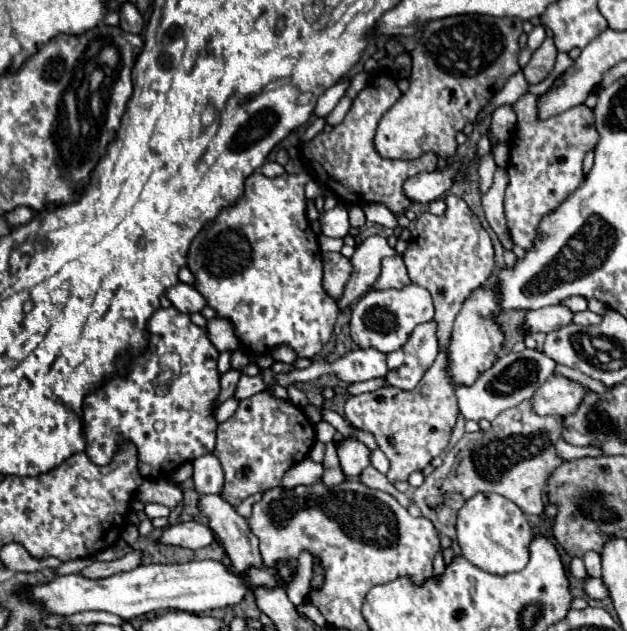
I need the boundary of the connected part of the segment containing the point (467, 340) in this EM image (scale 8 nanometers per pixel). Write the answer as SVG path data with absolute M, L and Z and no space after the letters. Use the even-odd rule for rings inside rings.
M487 286L477 288L463 302L463 308L459 310L455 324L453 324L451 342L447 346L447 374L453 382L453 386L475 384L475 380L479 378L479 372L485 372L497 360L497 354L503 346L503 332L493 318L495 310L497 310L495 294Z

